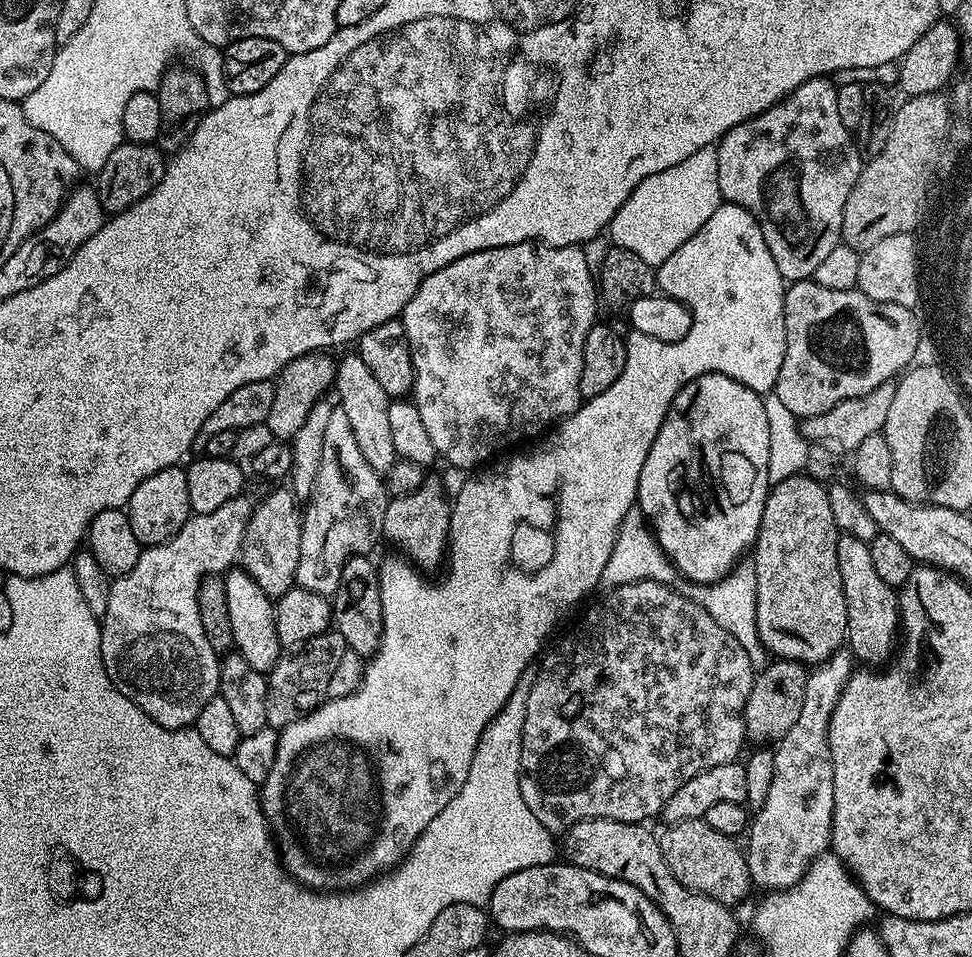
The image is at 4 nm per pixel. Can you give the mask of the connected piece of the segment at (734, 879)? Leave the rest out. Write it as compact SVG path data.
M702 818L668 824L665 829L658 836L662 858L666 866L670 866L670 874L674 874L682 886L729 906L737 906L747 898L748 888L753 887L748 873L748 857L733 837L718 833Z

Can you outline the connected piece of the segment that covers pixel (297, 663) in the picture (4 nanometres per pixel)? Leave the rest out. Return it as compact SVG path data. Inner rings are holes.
M329 630L310 638L291 654L285 655L272 668L268 676L268 697L266 698L266 722L269 728L277 730L298 722L304 716L329 699L327 687L330 676L337 669L342 654L348 651L346 638L335 630Z

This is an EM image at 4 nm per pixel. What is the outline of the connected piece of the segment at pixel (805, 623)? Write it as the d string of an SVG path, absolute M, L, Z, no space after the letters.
M801 474L769 487L750 563L756 568L758 582L758 638L773 657L796 661L803 666L819 666L845 643L848 615L842 590L842 574L838 574L839 541L828 490L821 481L811 480L806 474Z

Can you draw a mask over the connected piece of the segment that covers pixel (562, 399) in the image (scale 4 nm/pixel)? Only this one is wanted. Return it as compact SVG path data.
M529 242L511 244L501 248L483 248L480 252L471 252L450 262L450 266L430 274L422 282L422 286L418 286L414 298L410 298L410 302L406 302L402 313L404 333L408 339L410 354L414 362L414 382L410 396L418 406L418 414L422 414L422 423L426 425L426 430L430 433L430 439L433 440L437 453L443 459L445 456L451 467L465 470L475 469L477 466L491 461L493 459L491 456L495 452L500 452L503 448L518 443L519 440L529 439L528 441L531 441L533 438L539 437L545 430L559 424L580 407L582 403L580 394L582 350L586 346L586 334L590 334L590 330L598 323L596 300L598 304L598 280L594 275L593 265L586 262L583 247L574 244L553 248L551 244Z

